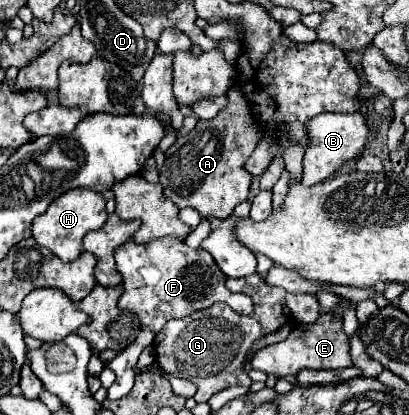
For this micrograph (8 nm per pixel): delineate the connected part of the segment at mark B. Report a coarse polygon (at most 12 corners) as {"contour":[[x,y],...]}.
{"contour":[[362,113],[308,121],[302,185],[358,159],[378,129]]}

